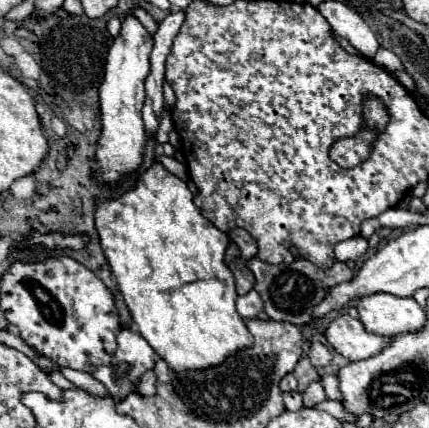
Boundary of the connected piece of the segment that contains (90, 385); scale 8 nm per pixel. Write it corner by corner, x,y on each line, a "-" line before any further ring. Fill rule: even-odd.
59,368
59,372
61,372
67,380
71,380
77,388
89,392
91,396
99,396
99,398
107,396
105,386
103,386
95,376
91,376
89,372
79,372
79,370
71,370
71,368

